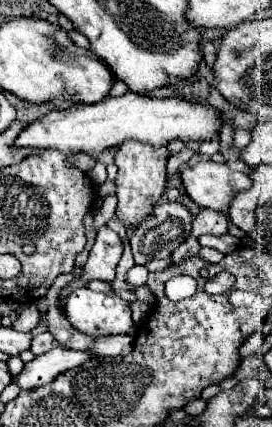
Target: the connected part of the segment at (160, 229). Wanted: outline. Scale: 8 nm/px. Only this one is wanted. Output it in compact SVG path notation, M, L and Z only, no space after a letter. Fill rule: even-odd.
M177 202L157 204L149 220L145 220L131 236L135 264L145 266L151 260L171 256L171 252L189 238L191 214Z

